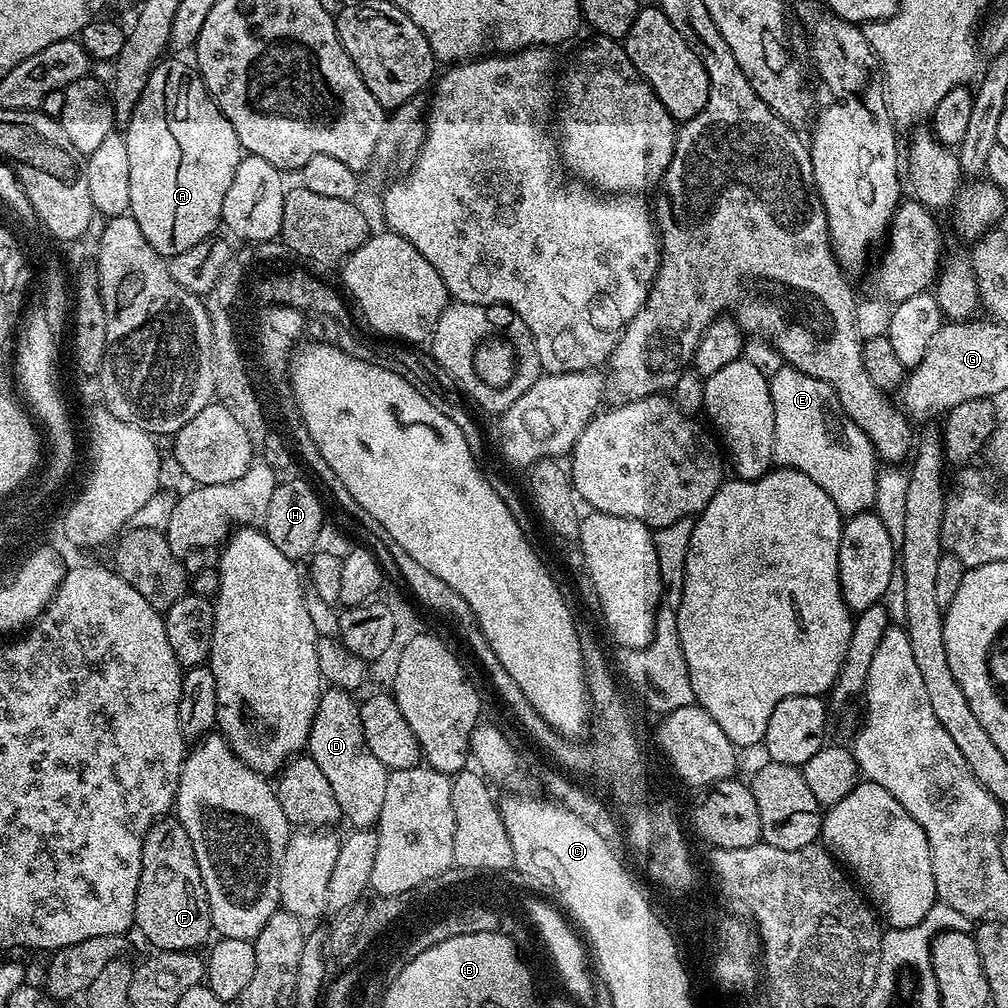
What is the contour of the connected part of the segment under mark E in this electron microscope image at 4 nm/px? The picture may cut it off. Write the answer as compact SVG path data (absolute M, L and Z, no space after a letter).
M782 366L770 377L774 414L773 454L777 465L797 468L806 478L818 482L838 506L841 514L867 512L873 507L876 494L878 457L866 434L840 411L836 392L826 382L810 378L797 368Z

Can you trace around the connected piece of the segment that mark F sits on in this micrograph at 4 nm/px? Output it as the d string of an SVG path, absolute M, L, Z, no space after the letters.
M175 818L157 820L144 839L134 924L153 944L151 947L161 952L200 950L209 943L208 935L213 935L210 906L198 870L198 858L190 834L186 834Z

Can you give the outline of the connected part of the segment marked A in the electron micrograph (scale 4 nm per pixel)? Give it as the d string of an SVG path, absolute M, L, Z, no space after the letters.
M184 58L168 59L161 59L157 63L156 69L150 74L150 78L146 82L146 90L142 90L142 98L123 133L126 154L130 154L130 206L128 212L134 218L134 222L138 222L138 230L142 230L146 242L150 242L150 246L154 246L156 253L165 258L174 254L182 254L182 250L190 250L190 246L198 246L198 242L209 239L215 233L212 231L216 227L218 229L221 227L222 198L226 198L226 190L230 190L230 182L234 182L234 170L238 170L238 162L242 155L240 139L238 134L234 134L234 126L230 126L226 114L222 114L222 110L215 104L214 98L208 95L208 87L204 85L199 71L189 61L188 65Z

